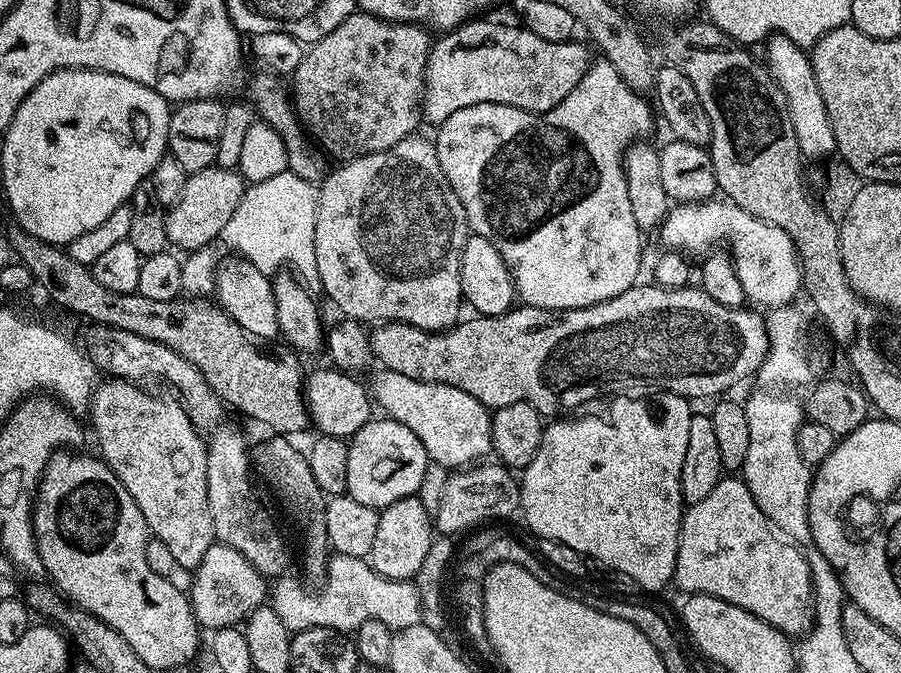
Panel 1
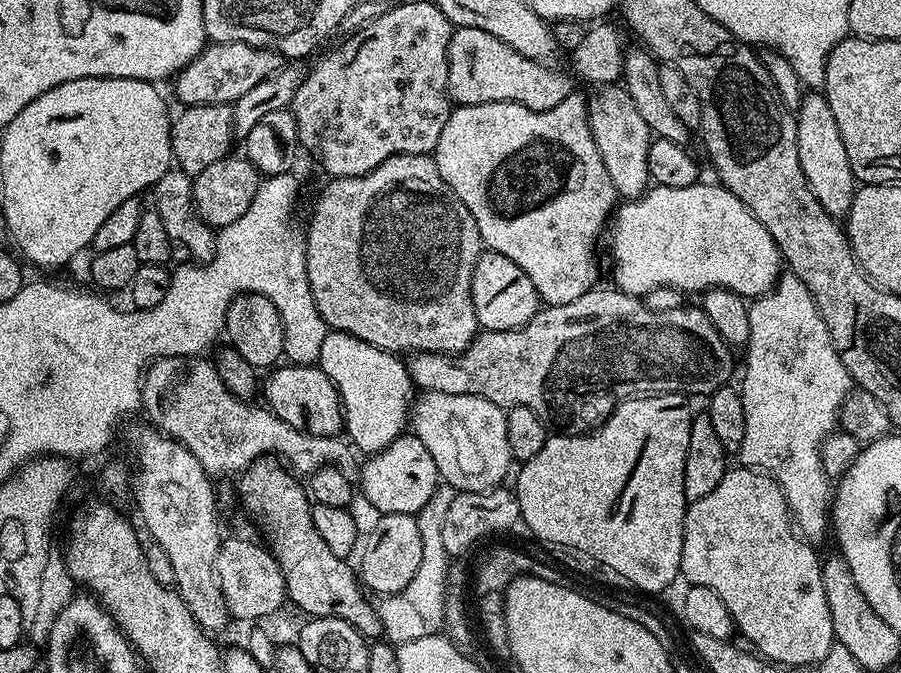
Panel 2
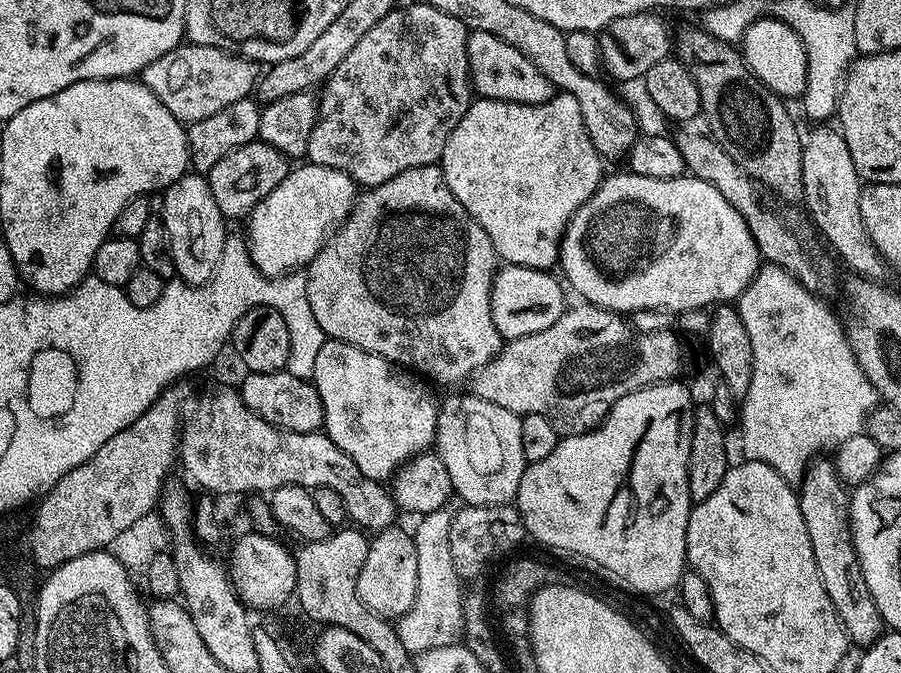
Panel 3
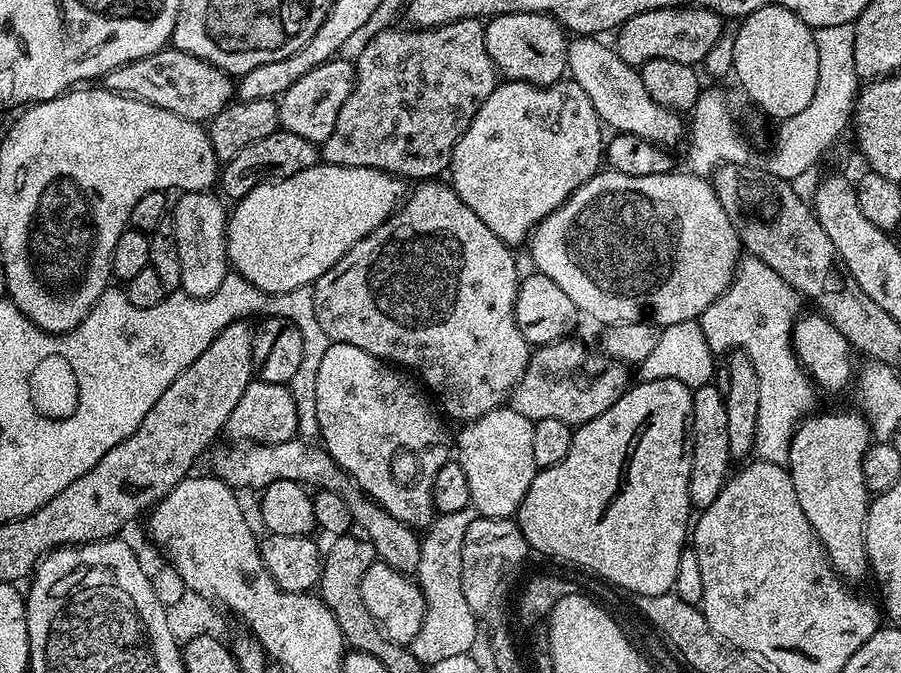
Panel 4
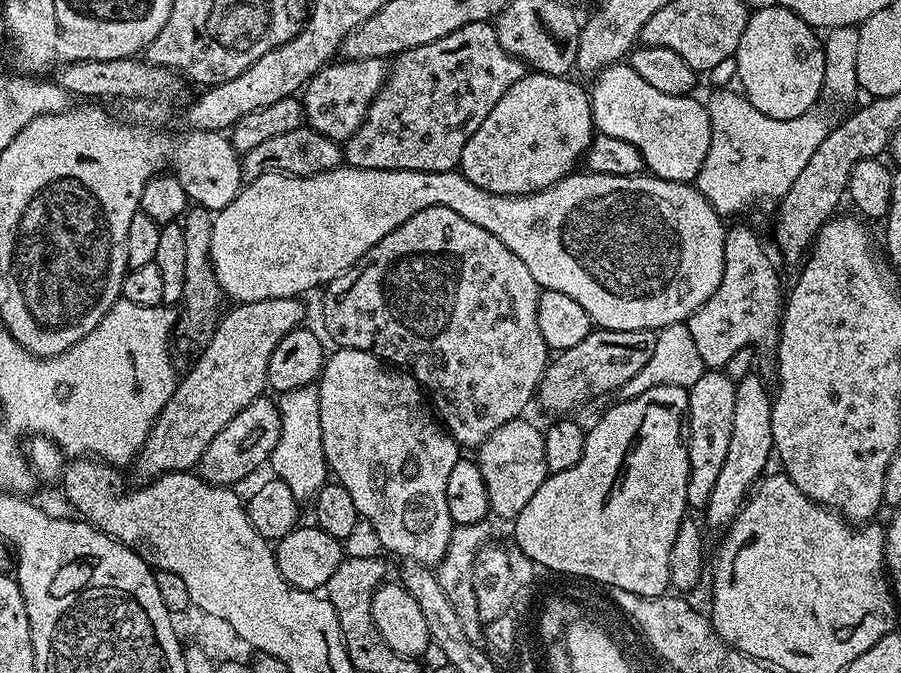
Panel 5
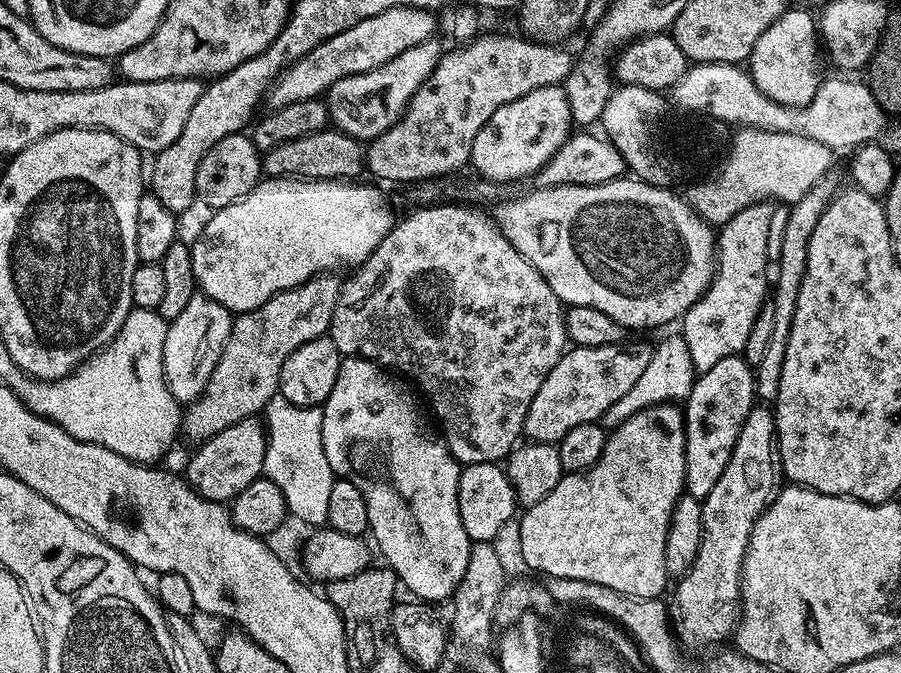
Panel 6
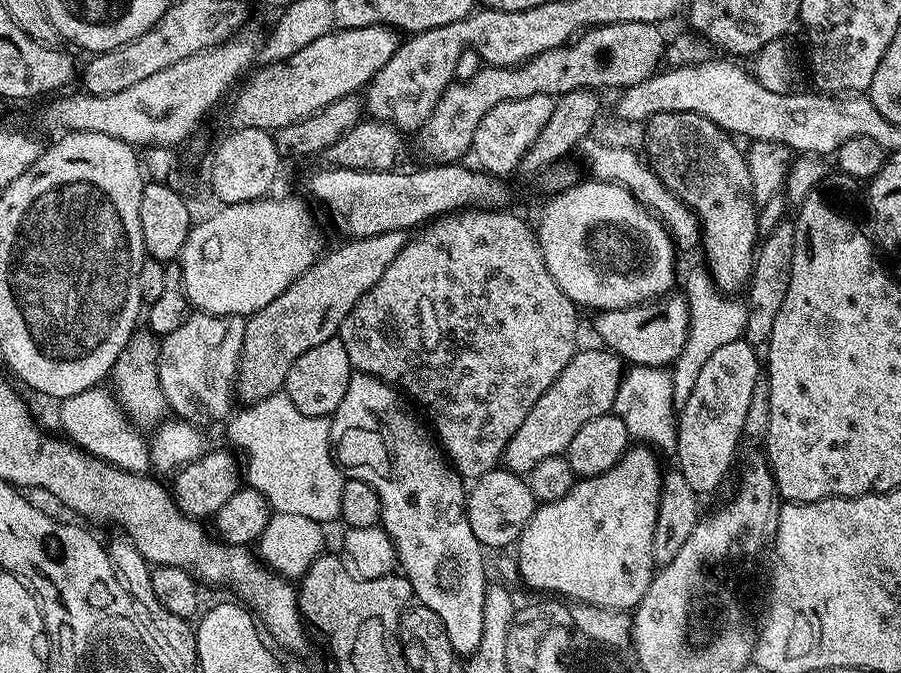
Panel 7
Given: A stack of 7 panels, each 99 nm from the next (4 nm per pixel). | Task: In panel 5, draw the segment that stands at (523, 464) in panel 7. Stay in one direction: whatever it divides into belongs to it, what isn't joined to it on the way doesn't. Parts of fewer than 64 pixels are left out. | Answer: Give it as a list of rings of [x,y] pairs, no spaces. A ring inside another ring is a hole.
[[[596,328],[578,346],[570,346],[559,353],[549,363],[548,369],[540,379],[538,404],[552,414],[572,414],[575,408],[583,406],[587,400],[595,396],[604,396],[607,392],[615,393],[646,362],[650,362],[650,354],[654,354],[656,332],[652,330],[610,330]]]

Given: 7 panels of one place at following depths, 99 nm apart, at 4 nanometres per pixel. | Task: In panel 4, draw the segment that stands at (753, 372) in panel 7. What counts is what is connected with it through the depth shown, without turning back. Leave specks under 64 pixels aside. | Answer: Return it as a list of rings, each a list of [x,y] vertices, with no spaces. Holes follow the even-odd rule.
[[[715,383],[703,384],[692,394],[692,423],[690,425],[690,486],[688,502],[693,509],[707,510],[710,502],[722,494],[722,486],[730,475],[734,461],[730,454],[730,437],[726,427],[724,393]]]

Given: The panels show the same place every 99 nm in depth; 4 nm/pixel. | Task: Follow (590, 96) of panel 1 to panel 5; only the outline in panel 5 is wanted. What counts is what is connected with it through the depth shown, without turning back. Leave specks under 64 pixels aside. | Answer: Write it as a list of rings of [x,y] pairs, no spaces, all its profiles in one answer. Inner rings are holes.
[[[532,70],[525,74],[521,80],[514,82],[514,86],[510,86],[510,90],[506,90],[506,94],[502,94],[502,98],[498,98],[494,110],[490,110],[490,114],[486,114],[482,126],[478,126],[478,130],[474,130],[474,134],[470,134],[470,142],[466,142],[466,146],[462,150],[462,158],[458,168],[466,178],[470,178],[470,182],[474,182],[474,186],[482,186],[482,190],[503,196],[525,196],[531,192],[540,192],[544,188],[549,188],[552,184],[557,184],[562,178],[573,175],[578,168],[576,163],[579,160],[581,163],[585,159],[588,148],[592,145],[593,135],[592,102],[589,93],[585,89],[583,92],[568,76],[551,76],[545,72]]]

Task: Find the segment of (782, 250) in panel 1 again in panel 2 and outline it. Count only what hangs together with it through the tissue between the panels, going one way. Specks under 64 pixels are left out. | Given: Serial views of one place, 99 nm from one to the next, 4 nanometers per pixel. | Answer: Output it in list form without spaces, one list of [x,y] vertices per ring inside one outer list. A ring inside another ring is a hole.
[[[716,182],[704,183],[690,186],[658,184],[649,187],[643,196],[625,199],[615,209],[610,220],[615,287],[641,298],[647,297],[655,288],[676,288],[685,294],[703,294],[710,288],[729,288],[745,298],[755,298],[776,287],[782,275],[782,257],[766,226],[762,226],[762,222],[758,222],[758,218],[754,218],[754,214],[750,214],[747,206],[730,194],[728,188]]]

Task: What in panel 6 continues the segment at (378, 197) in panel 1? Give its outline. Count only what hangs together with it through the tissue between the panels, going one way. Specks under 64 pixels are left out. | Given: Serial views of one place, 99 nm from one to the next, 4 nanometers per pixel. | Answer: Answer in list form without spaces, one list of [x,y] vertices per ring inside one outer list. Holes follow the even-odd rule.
[[[429,203],[424,206],[428,208],[420,208],[417,212],[410,213],[405,220],[397,219],[386,238],[382,238],[380,245],[351,273],[353,276],[341,283],[338,302],[334,306],[334,318],[332,325],[328,327],[327,335],[332,337],[334,346],[338,346],[341,357],[357,356],[374,362],[385,370],[405,372],[409,376],[407,379],[428,395],[428,404],[433,412],[431,415],[440,419],[439,431],[442,433],[442,439],[459,464],[494,464],[503,461],[508,453],[517,447],[524,431],[530,402],[534,394],[538,394],[538,386],[546,382],[546,374],[554,370],[554,366],[566,351],[569,339],[564,326],[565,309],[554,290],[550,290],[546,278],[542,278],[542,274],[538,274],[538,270],[534,270],[534,266],[530,266],[530,262],[526,262],[526,258],[522,258],[522,254],[518,254],[518,250],[514,250],[510,241],[501,234],[495,219],[489,215],[483,216],[472,208],[463,208],[460,204],[440,203]]]

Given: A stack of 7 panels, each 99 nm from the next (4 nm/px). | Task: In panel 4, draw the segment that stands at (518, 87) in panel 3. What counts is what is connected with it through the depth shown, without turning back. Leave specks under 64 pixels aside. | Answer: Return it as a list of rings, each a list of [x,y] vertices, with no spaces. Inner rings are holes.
[[[507,12],[484,24],[486,54],[504,80],[521,80],[545,88],[565,79],[568,71],[569,33],[553,18],[541,12]]]

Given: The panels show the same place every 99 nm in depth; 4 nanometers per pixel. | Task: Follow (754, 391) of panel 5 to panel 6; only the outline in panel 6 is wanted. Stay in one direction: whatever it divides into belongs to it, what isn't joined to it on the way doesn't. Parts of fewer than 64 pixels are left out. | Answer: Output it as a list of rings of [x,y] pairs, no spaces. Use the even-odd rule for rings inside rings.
[[[754,406],[742,422],[742,430],[738,430],[738,442],[734,442],[734,450],[730,454],[730,462],[726,462],[726,470],[722,470],[722,478],[714,482],[714,490],[710,490],[710,494],[706,494],[702,502],[702,542],[698,546],[694,562],[688,567],[687,572],[675,581],[676,593],[672,596],[673,605],[671,604],[670,608],[670,624],[674,629],[675,639],[685,649],[693,648],[694,651],[700,652],[711,644],[720,644],[727,636],[729,639],[735,633],[736,625],[740,623],[740,570],[746,546],[754,522],[758,522],[758,518],[768,509],[778,491],[775,442],[776,417],[773,409],[768,406]]]

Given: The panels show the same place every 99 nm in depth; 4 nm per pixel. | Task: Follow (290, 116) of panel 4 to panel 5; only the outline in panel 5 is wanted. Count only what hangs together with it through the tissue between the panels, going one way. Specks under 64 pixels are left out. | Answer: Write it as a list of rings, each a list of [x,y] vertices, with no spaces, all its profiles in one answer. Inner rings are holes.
[[[345,60],[329,62],[311,76],[302,89],[304,119],[307,127],[337,142],[349,140],[362,126],[369,106],[384,85],[384,60]]]

